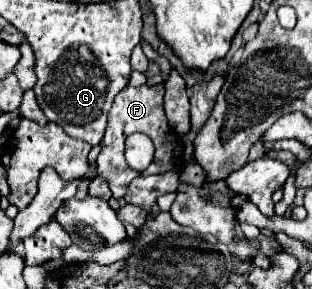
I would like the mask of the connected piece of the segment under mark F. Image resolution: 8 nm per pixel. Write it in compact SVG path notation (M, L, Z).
M158 84L158 86L138 86L138 88L124 88L112 108L110 108L110 114L108 114L108 126L106 126L106 134L104 134L104 140L102 140L102 150L98 154L98 174L100 178L104 178L110 186L110 192L116 200L120 200L124 194L126 194L126 188L128 184L140 174L136 170L132 170L128 164L126 164L126 158L124 158L124 140L128 134L132 132L144 132L146 136L150 136L150 140L154 142L156 146L156 154L154 154L154 160L152 164L144 170L144 174L160 174L160 172L168 172L172 168L178 166L178 160L174 156L174 148L178 144L178 136L176 132L170 128L168 120L166 120L166 114L164 114L164 86Z

